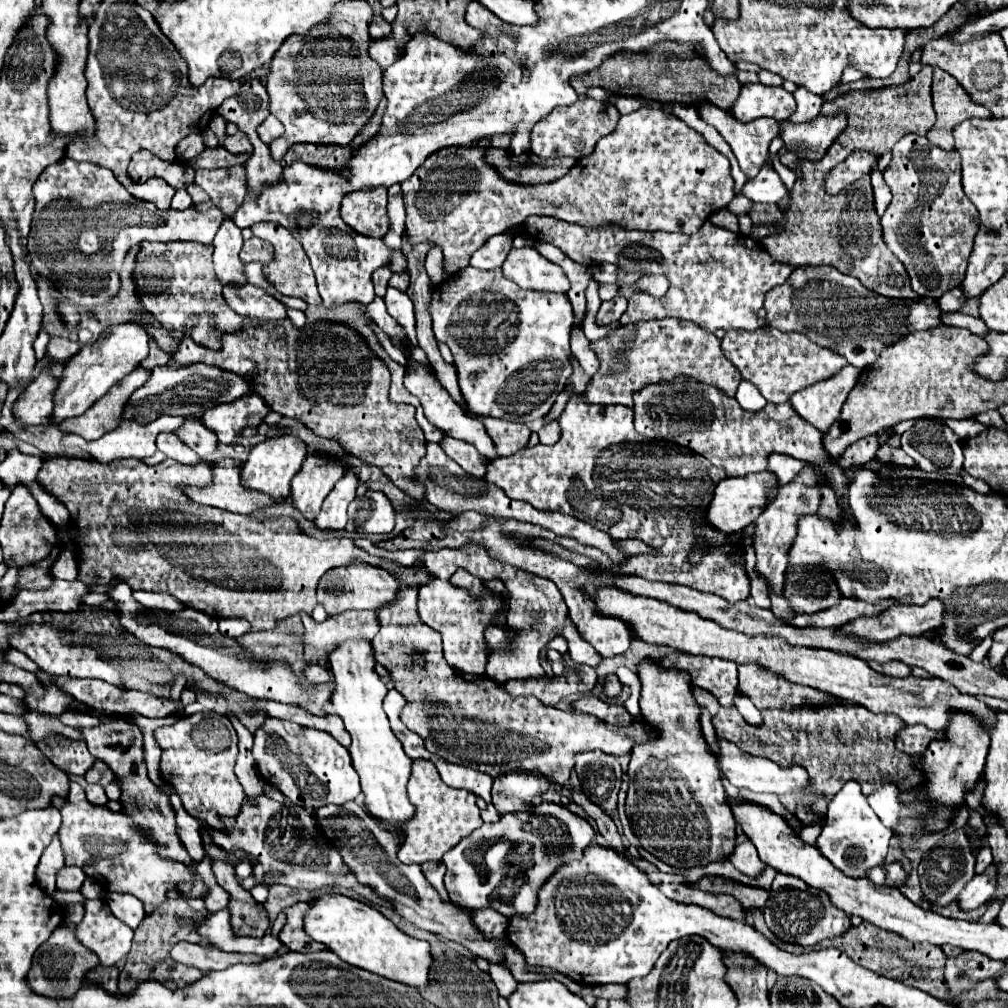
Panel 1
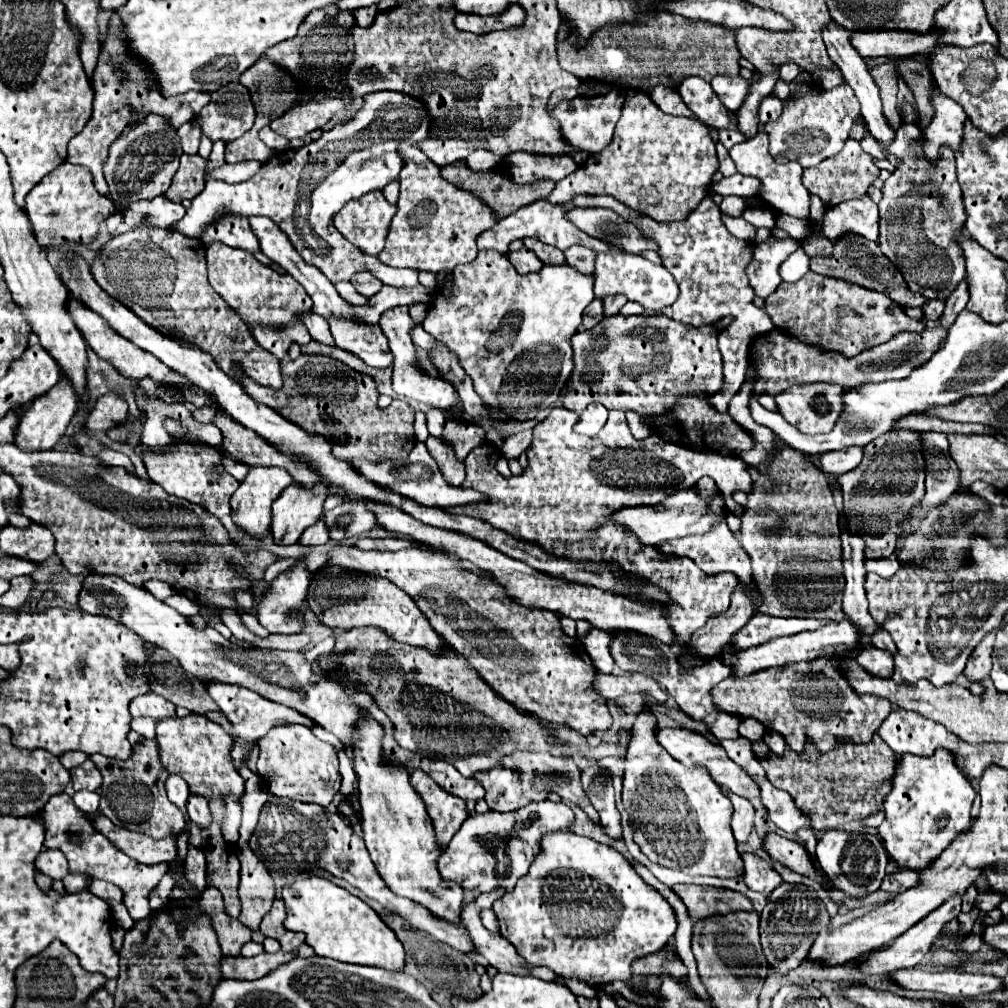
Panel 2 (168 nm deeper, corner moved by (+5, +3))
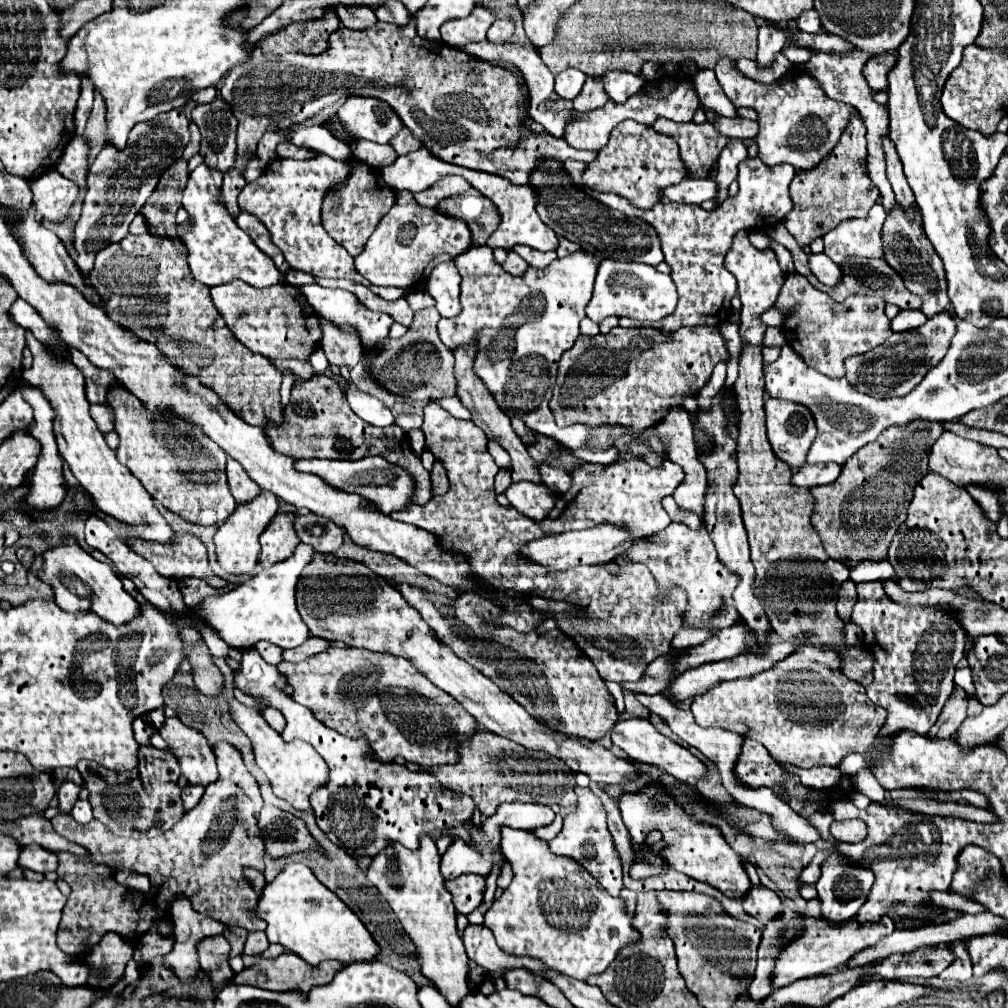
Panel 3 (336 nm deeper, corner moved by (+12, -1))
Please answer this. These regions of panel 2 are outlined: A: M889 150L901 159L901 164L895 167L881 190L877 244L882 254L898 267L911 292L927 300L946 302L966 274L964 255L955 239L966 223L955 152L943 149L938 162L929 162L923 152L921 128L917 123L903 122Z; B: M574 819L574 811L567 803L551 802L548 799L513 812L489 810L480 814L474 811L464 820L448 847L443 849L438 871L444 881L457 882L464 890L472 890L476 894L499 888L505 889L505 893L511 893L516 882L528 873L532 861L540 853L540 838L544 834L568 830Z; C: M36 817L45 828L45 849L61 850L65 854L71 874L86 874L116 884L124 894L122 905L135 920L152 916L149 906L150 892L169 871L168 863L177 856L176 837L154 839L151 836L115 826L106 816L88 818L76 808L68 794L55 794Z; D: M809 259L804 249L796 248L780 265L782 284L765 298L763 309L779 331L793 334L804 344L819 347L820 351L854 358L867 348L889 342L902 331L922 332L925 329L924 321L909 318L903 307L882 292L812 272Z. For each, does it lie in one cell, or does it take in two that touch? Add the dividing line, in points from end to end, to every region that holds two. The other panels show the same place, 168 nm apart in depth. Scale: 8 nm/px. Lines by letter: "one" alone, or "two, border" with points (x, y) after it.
A: one
B: one
C: two, border (90, 818), (91, 824), (112, 844), (137, 861), (146, 864), (167, 864)
D: two, border (810, 270), (794, 281), (783, 280)

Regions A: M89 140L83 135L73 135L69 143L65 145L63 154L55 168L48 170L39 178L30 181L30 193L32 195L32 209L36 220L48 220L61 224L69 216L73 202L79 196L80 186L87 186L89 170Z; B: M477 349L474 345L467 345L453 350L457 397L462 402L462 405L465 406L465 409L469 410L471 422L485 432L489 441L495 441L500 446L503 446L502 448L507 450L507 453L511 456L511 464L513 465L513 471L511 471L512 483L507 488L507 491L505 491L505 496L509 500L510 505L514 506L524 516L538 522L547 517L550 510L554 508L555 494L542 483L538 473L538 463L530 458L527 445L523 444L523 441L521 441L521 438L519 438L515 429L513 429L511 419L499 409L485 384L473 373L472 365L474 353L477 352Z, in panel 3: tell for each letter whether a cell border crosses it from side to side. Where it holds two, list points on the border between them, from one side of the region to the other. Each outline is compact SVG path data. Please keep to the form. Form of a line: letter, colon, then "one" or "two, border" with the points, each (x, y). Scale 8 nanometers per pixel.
A: two, border (54, 168), (66, 177), (78, 187)
B: two, border (512, 482), (524, 479), (541, 483)

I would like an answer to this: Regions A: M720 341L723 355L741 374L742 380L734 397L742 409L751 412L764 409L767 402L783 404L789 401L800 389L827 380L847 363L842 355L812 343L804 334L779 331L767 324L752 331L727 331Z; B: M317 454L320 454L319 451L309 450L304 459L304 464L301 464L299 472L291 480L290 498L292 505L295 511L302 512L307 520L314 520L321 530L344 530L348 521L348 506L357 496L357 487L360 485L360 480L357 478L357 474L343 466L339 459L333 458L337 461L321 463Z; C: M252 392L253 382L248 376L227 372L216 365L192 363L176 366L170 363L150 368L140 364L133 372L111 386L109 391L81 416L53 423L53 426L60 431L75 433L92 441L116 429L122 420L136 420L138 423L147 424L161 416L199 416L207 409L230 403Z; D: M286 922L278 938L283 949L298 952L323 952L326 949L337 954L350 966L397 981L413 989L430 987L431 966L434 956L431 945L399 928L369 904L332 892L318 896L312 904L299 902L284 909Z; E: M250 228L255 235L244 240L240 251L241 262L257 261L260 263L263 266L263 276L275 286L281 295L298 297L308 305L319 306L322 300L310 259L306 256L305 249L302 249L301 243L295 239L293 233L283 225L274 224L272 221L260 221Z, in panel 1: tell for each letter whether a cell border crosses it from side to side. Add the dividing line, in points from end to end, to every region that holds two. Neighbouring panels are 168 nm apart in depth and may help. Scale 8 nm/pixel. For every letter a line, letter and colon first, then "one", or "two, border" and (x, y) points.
A: two, border (742, 379), (748, 380), (767, 401)
B: two, border (346, 468), (322, 501), (314, 520)
C: two, border (152, 368), (146, 381), (129, 397), (123, 406), (119, 417), (121, 420)
D: two, border (311, 904), (304, 915), (303, 929), (313, 939), (322, 943), (327, 948)
E: two, border (254, 235), (263, 237), (273, 247), (273, 259), (263, 268)

